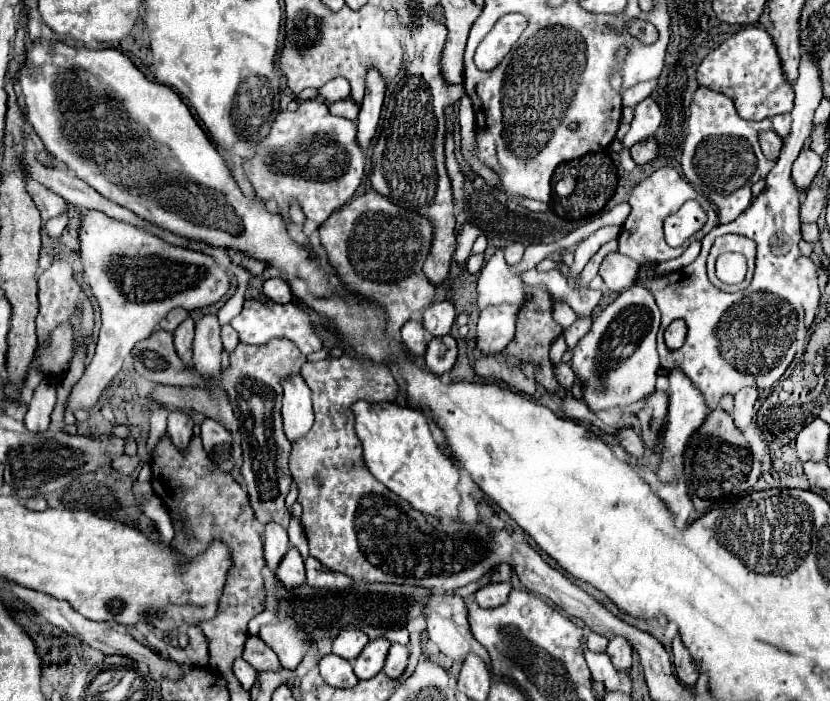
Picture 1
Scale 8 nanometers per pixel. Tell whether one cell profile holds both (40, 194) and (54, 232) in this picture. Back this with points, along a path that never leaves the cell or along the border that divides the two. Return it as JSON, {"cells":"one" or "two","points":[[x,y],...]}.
{"cells":"two","points":[[43,224],[51,220],[51,218],[56,218],[59,214],[62,214],[64,213],[64,211],[67,210]]}

